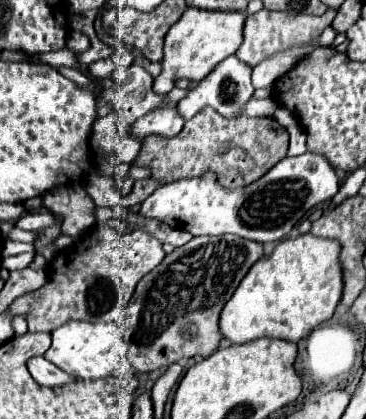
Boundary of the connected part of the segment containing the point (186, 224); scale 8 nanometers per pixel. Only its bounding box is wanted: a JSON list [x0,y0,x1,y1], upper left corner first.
[139,152,339,242]

